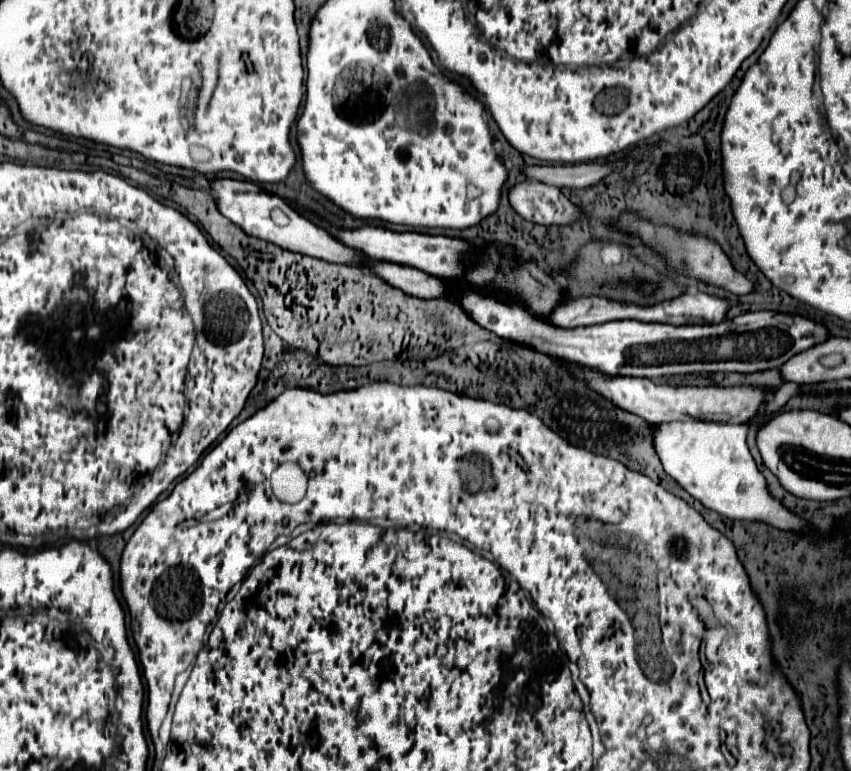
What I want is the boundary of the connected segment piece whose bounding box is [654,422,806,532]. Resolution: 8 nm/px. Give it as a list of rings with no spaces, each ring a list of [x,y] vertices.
[[[668,422],[668,424],[660,424],[656,428],[656,436],[654,436],[654,446],[656,452],[662,460],[664,470],[698,502],[702,502],[706,508],[732,518],[732,520],[762,520],[766,524],[772,524],[776,528],[782,530],[796,530],[802,532],[806,528],[806,524],[790,514],[778,500],[774,500],[766,488],[766,480],[764,476],[758,472],[756,462],[746,446],[746,434],[748,434],[748,424],[714,424],[714,422]]]

